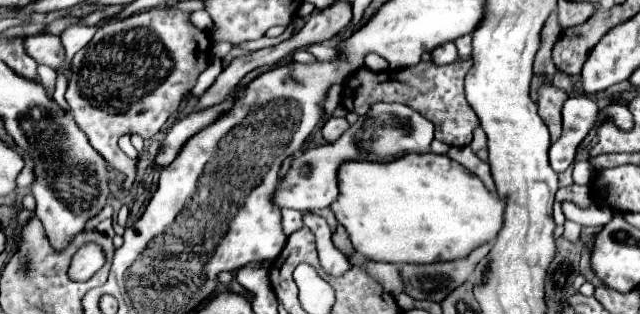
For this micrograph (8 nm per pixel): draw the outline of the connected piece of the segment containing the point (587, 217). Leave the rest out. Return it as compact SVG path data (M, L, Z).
M565 201L563 203L563 213L567 219L579 223L579 225L593 225L593 227L603 227L611 221L613 213L607 207L599 207L599 205L589 205L587 209L579 209L575 203Z

